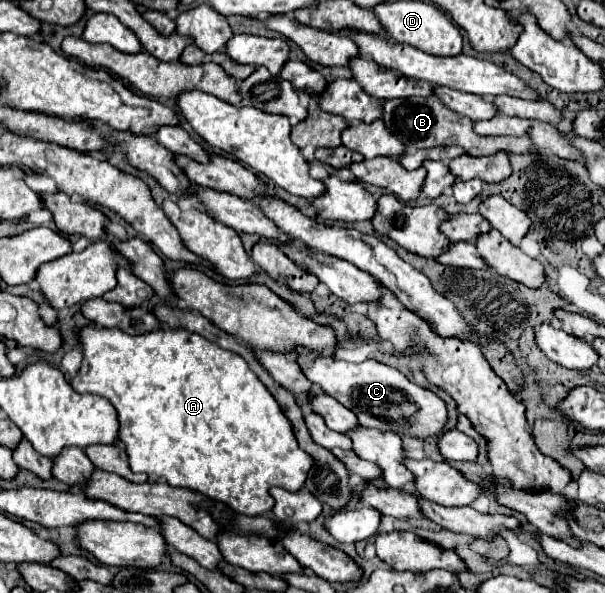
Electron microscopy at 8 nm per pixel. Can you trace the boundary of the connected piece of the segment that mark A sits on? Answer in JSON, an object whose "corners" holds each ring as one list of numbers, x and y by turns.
{"corners":[[85,327,81,331,81,343,83,343,83,365,77,373,77,377,73,377,71,385,77,393,91,393,91,395,101,395,105,399,111,401,111,405,117,409,119,413,119,423,121,423,121,431,119,431,119,439,127,445,127,455,129,455,129,467,133,469,133,473,147,473,147,475,157,475,157,477,165,477,165,481,171,487,189,487,195,489,215,501,221,501,225,505,229,505,231,509,237,509,237,513,241,515,265,515,267,511,273,509,275,501,269,495,271,487,283,487,287,491,299,491,307,479,309,469,315,465,313,457,309,457,305,451,299,449,297,439,293,437,293,427,289,425,289,419,281,413,281,407,277,405,277,401,273,399,273,395,267,391,267,387,255,377,255,373,247,367,245,359,233,351,225,351,221,347,217,347,215,343,193,335,189,331,183,329,159,329,159,331,151,331,151,333,143,333,143,335,127,335,119,329,99,329,99,327]]}

